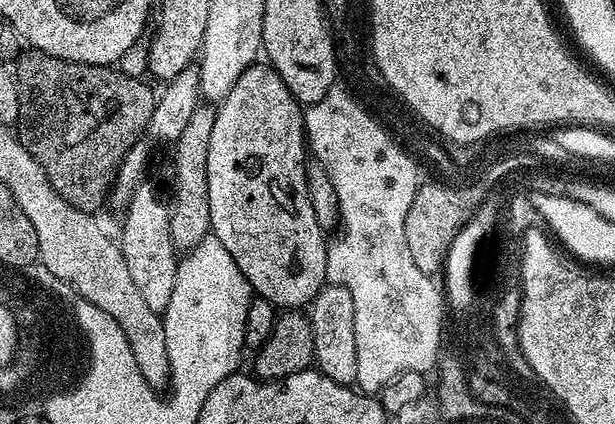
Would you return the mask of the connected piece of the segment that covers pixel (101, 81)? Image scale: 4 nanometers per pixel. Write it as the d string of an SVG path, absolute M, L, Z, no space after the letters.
M36 51L22 52L17 63L19 118L45 117L41 129L22 124L16 132L17 138L27 147L35 163L43 167L51 187L55 187L55 191L59 191L59 195L75 208L92 214L97 211L93 209L110 200L113 183L127 151L146 136L155 100L154 90L149 90L142 78L125 75L119 68L108 65L84 65Z

